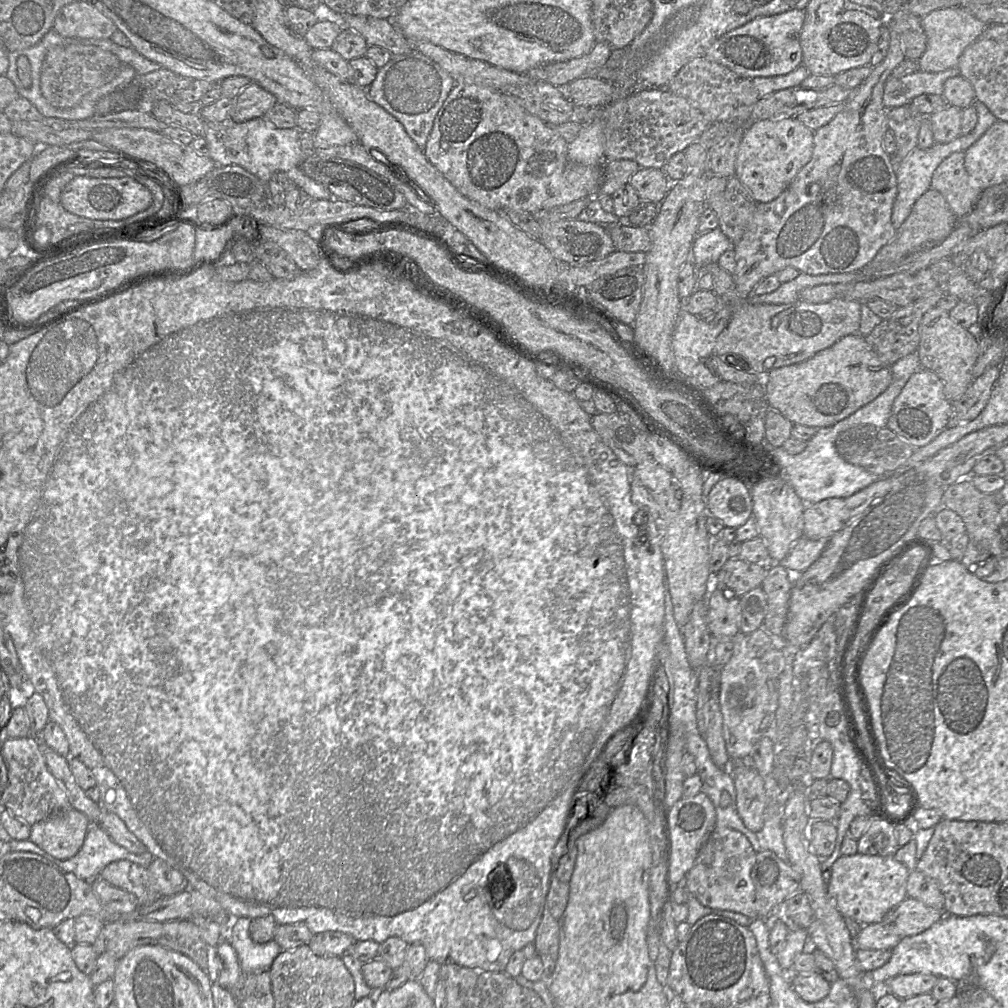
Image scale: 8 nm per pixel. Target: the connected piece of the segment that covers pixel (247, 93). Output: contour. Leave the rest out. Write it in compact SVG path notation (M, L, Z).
M251 82L233 99L233 109L231 110L230 118L236 123L264 117L278 102L273 94L256 82Z

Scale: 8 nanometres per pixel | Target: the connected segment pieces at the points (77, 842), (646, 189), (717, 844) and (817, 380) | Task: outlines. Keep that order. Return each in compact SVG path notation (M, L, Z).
M71 808L31 825L29 840L53 857L66 860L78 853L90 824L87 816Z
M640 168L629 180L641 201L661 204L667 195L671 184L664 169Z
M732 828L715 829L699 851L684 883L698 901L709 908L741 913L750 919L757 917L755 886L751 870L756 852L741 832Z
M860 333L847 335L806 361L770 371L764 377L766 399L770 408L793 424L817 429L832 426L888 388L892 382L890 367L880 360Z

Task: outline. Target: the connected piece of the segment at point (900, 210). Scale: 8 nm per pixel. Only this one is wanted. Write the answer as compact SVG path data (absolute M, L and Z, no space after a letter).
M975 100L971 105L976 109L978 122L972 132L961 134L957 139L949 143L935 143L928 149L913 149L904 159L896 163L897 196L892 210L892 224L897 230L909 216L917 200L931 188L932 176L940 163L954 152L965 152L997 121L992 112L980 101Z

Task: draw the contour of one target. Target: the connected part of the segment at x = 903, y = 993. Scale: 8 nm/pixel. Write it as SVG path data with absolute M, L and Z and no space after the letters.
M931 974L898 975L889 979L882 991L905 1000L916 995L930 993L937 981L938 977Z

